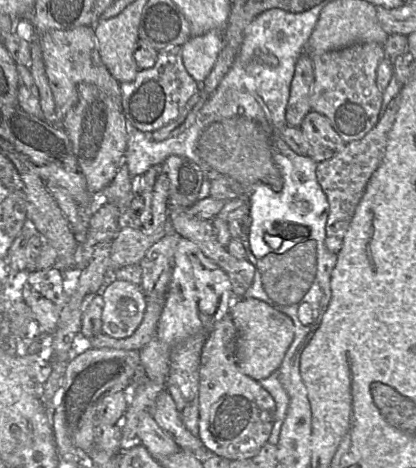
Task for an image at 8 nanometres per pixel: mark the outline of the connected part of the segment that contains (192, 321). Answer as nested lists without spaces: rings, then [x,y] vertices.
[[[182,238],[174,254],[174,265],[167,286],[156,337],[169,347],[195,334],[208,335],[213,325],[229,314],[234,292],[227,274],[208,258],[199,246]]]

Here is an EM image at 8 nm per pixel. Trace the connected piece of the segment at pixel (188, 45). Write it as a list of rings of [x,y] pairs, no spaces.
[[[210,30],[200,36],[191,36],[182,48],[183,64],[198,83],[210,74],[223,47],[224,31]]]

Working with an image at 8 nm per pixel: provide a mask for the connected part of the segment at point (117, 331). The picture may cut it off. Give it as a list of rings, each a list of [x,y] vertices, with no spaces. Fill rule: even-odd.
[[[110,279],[102,288],[104,300],[102,333],[117,339],[130,337],[138,329],[148,299],[138,285],[126,280]]]

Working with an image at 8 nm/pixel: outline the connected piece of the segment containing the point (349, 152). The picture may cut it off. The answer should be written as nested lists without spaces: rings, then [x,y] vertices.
[[[397,95],[388,104],[376,125],[363,138],[346,143],[331,158],[323,160],[317,165],[317,181],[325,193],[329,204],[325,239],[325,245],[329,253],[338,252],[341,249],[355,209],[371,176],[383,159],[388,134],[395,122],[398,102],[399,98]]]

